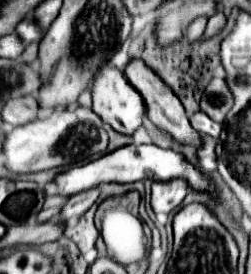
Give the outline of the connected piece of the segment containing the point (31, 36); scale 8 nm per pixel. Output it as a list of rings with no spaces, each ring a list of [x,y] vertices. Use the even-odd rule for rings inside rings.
[[[25,19],[23,23],[19,23],[17,33],[19,33],[19,37],[21,37],[25,43],[41,41],[41,37],[43,37],[43,33],[33,25],[33,19]]]

